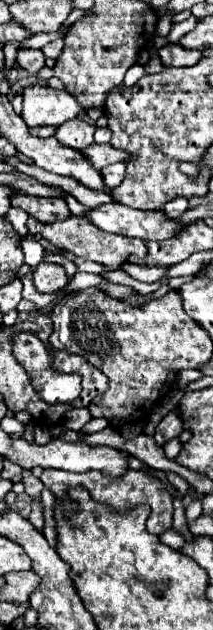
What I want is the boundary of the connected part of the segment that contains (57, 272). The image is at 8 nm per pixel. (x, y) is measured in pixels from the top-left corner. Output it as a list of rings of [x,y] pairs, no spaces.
[[[41,260],[33,270],[33,284],[39,292],[55,292],[67,284],[67,274],[61,264]]]

